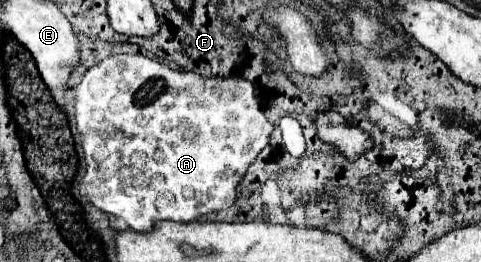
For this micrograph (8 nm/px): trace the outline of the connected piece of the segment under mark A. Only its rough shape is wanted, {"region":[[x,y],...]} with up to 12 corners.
{"region":[[110,55],[80,193],[132,231],[228,209],[274,129],[250,81]]}

